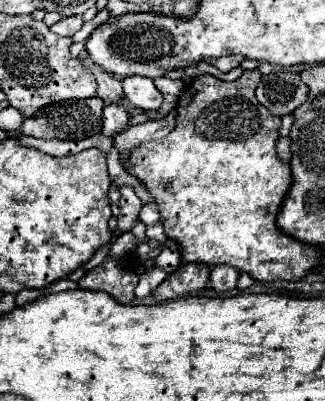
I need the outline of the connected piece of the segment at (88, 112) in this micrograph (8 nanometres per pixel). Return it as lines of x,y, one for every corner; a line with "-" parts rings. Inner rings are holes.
85,98
85,100
65,100
65,102
55,102
49,106
43,106
37,116
27,116
23,118
23,124
17,132
33,138
43,138
43,140
81,140
93,134
101,132
101,110
103,102
99,98

